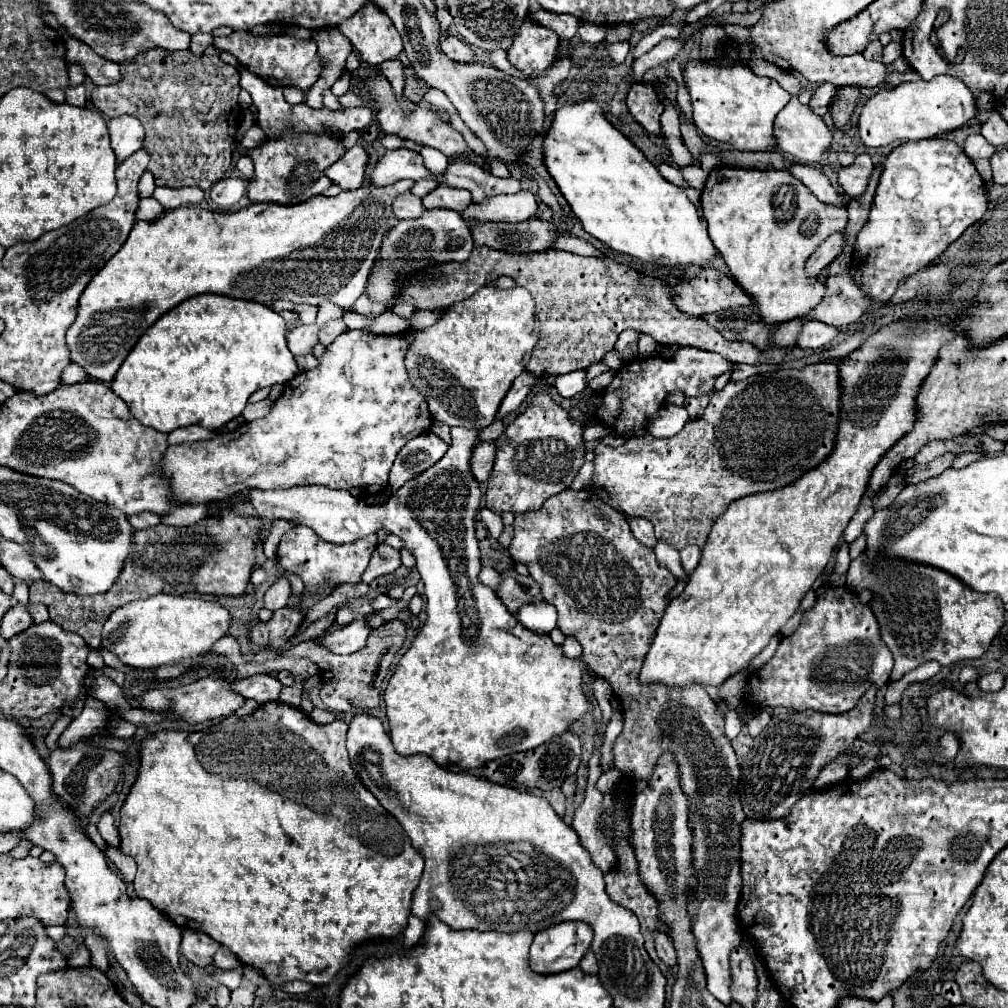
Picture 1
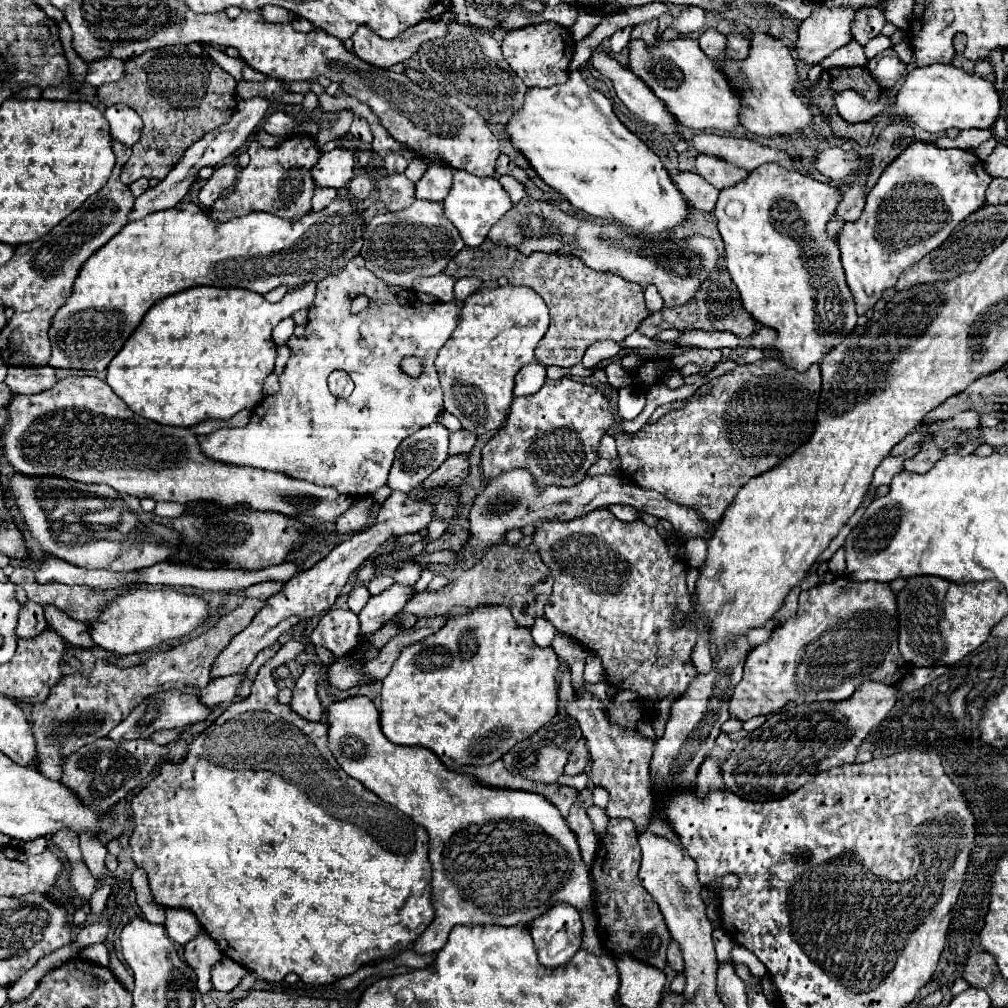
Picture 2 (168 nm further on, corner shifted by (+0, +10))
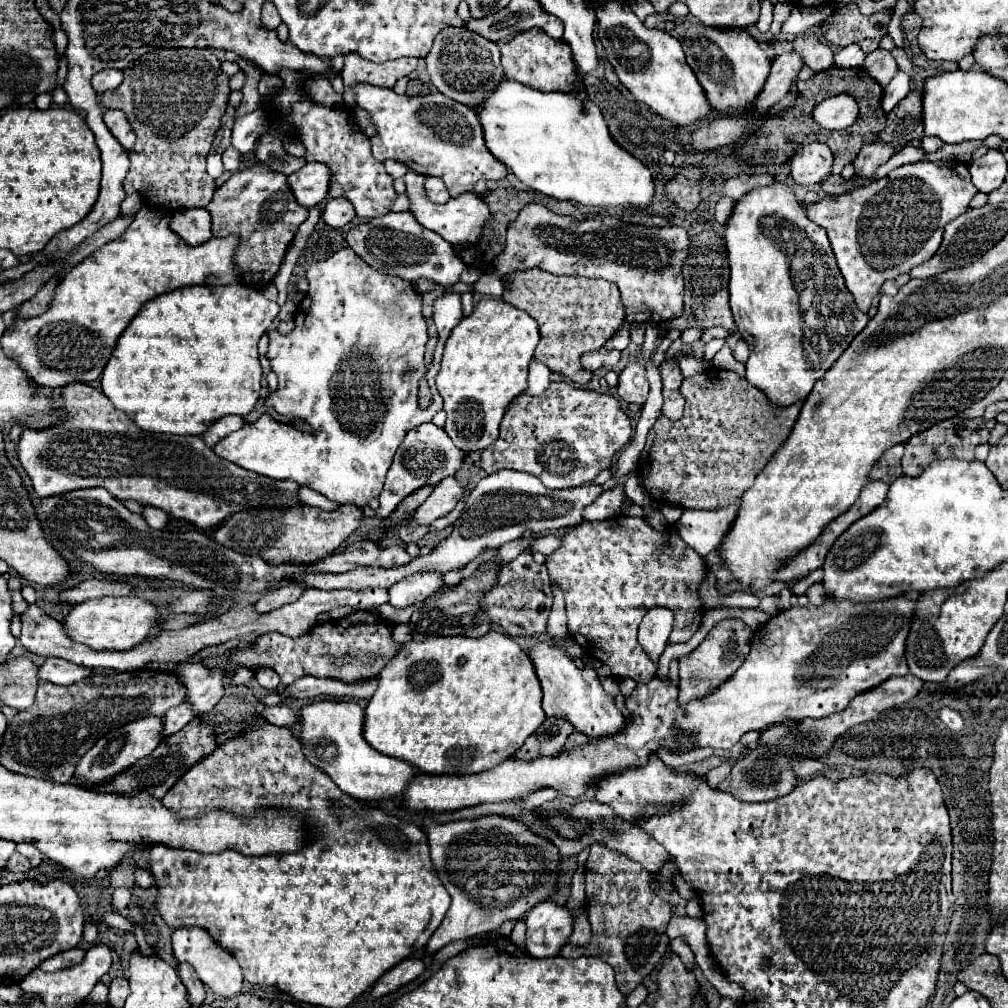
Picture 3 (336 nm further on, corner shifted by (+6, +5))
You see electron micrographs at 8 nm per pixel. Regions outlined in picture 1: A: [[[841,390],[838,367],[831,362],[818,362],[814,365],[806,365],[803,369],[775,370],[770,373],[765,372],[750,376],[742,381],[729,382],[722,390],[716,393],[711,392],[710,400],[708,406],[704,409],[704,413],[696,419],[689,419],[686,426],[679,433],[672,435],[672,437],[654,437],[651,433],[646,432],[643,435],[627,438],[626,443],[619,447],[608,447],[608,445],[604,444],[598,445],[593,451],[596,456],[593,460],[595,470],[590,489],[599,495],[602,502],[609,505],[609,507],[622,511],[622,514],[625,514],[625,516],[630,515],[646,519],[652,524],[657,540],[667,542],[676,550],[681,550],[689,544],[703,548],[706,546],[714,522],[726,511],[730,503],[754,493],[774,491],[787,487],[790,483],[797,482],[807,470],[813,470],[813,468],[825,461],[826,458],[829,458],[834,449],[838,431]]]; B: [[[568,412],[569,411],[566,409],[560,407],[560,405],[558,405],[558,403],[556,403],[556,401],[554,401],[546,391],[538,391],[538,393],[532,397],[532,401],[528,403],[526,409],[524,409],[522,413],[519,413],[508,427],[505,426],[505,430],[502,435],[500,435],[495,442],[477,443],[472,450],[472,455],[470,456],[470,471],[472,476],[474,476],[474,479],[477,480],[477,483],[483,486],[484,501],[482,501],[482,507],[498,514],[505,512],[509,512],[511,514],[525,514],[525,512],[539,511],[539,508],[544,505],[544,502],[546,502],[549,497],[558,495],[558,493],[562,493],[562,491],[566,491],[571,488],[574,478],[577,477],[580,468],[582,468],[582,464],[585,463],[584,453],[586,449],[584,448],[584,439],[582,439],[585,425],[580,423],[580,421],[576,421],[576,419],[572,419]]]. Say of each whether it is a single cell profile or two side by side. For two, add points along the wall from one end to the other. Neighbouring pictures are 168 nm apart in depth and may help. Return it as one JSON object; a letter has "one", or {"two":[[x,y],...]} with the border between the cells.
{"A":"one","B":{"two":[[495,442],[493,464],[483,485]]}}

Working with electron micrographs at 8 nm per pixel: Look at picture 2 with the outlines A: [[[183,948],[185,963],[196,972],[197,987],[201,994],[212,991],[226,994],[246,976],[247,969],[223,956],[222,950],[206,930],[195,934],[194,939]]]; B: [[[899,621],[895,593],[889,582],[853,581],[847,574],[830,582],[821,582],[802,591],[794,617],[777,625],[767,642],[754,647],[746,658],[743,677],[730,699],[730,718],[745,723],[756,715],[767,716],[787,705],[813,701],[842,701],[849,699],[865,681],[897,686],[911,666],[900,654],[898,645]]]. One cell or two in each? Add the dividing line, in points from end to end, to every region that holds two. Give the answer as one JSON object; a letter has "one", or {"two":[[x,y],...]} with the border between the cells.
{"A":{"two":[[222,955],[210,972],[213,990]]},"B":"one"}

